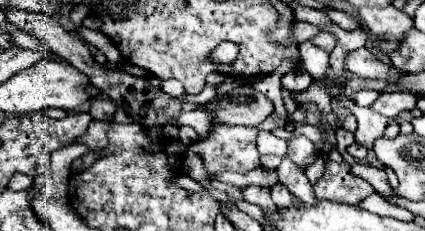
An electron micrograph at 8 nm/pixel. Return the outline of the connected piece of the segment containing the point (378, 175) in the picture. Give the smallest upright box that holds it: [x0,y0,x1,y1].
[350,162,394,196]

